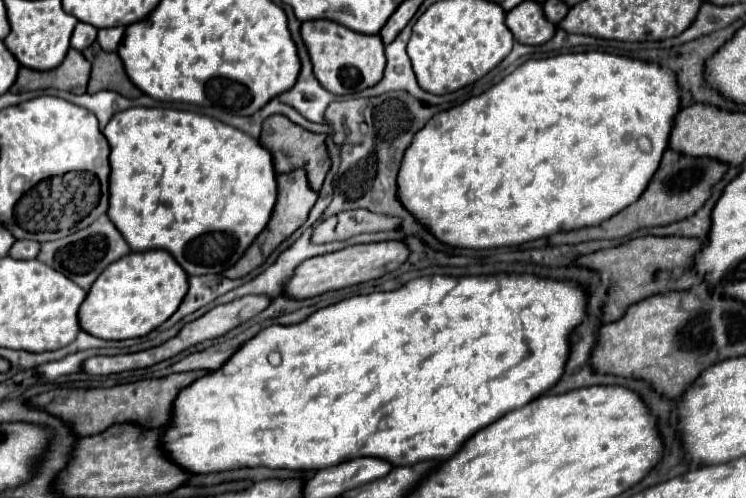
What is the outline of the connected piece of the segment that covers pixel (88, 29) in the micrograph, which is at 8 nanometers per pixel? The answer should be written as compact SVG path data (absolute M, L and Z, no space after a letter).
M78 22L76 24L76 30L72 32L72 40L70 40L70 46L76 48L76 50L84 50L88 48L94 40L96 40L96 28L90 26L90 24L84 24L84 22Z

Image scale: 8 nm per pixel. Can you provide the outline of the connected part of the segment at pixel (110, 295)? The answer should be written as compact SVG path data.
M146 250L146 252L132 252L128 258L120 258L120 262L114 262L100 274L100 278L92 284L88 298L80 306L80 326L92 336L104 338L104 340L126 340L126 338L140 338L158 328L162 322L166 322L184 300L184 294L188 292L188 274L176 266L176 260L172 254L164 250Z

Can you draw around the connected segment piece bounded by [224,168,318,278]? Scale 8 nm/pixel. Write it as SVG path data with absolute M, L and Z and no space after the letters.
M296 168L288 174L278 174L278 202L276 202L276 208L272 212L272 218L270 218L268 226L256 238L256 242L252 242L252 246L246 250L246 254L240 258L240 262L236 262L236 266L224 270L224 276L226 278L242 278L242 276L250 274L252 270L256 270L258 266L262 266L266 262L266 258L272 254L272 250L306 222L306 218L308 218L312 206L316 204L316 200L318 200L318 192L314 192L308 186L308 178L304 178L304 170Z

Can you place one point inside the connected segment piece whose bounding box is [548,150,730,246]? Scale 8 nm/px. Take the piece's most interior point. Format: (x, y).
(682, 185)

